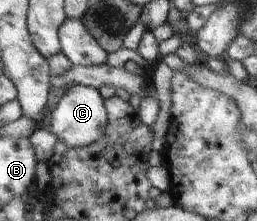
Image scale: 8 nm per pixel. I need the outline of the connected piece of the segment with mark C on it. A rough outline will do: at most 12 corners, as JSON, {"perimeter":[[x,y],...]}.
{"perimeter":[[72,86],[51,130],[73,148],[98,143],[109,124],[100,89]]}

